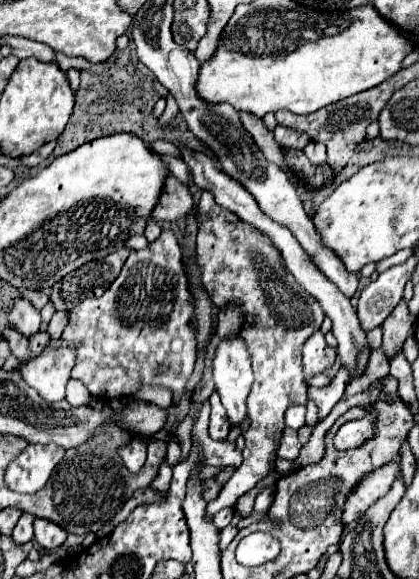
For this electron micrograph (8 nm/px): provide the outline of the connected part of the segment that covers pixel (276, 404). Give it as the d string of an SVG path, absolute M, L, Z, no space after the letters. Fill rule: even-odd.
M210 191L202 193L198 213L200 231L196 261L198 271L202 271L202 283L214 305L220 307L226 303L236 303L242 307L246 323L240 335L248 343L254 369L254 385L246 401L252 425L244 435L244 459L218 497L206 505L206 519L212 521L220 509L234 507L234 501L250 491L268 473L272 461L276 459L274 453L285 428L286 407L290 403L308 401L308 387L302 379L302 345L316 329L320 329L324 311L310 293L302 291L302 287L294 283L294 277L286 271L272 241L258 229L242 223L232 211L220 207Z

